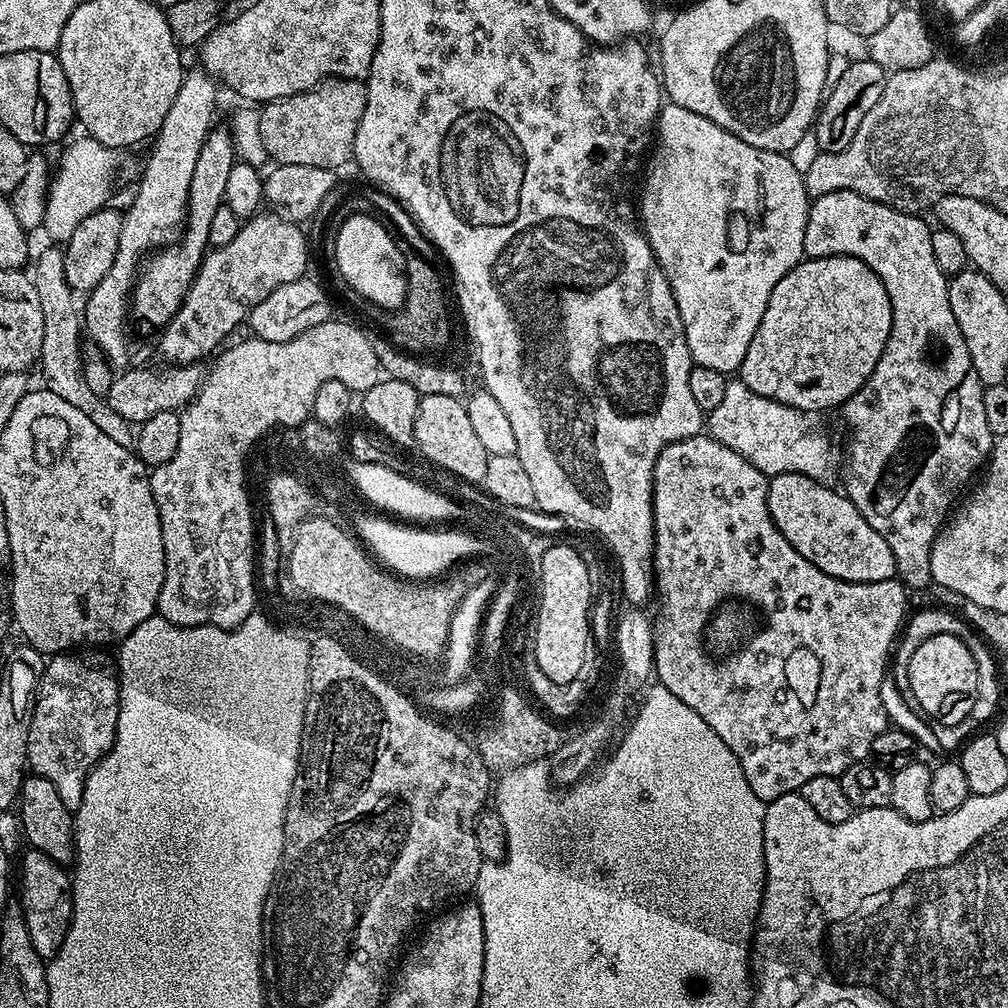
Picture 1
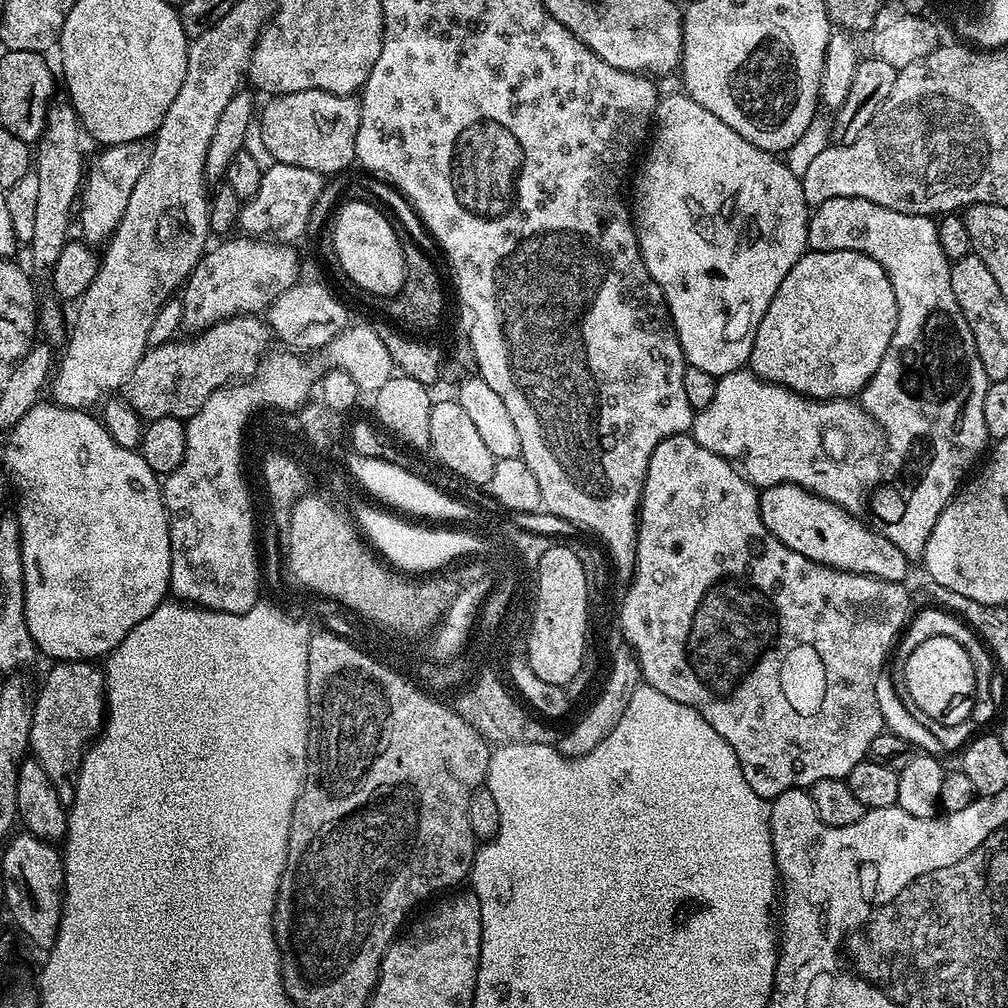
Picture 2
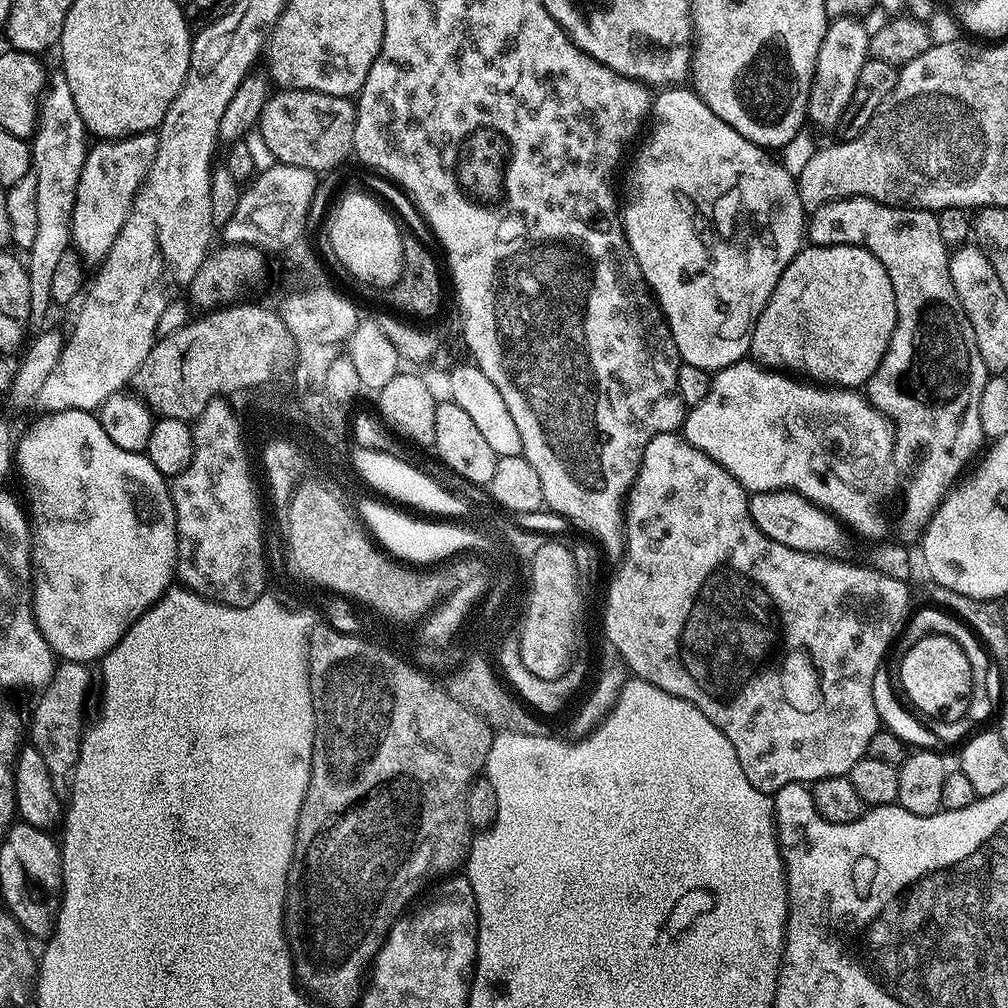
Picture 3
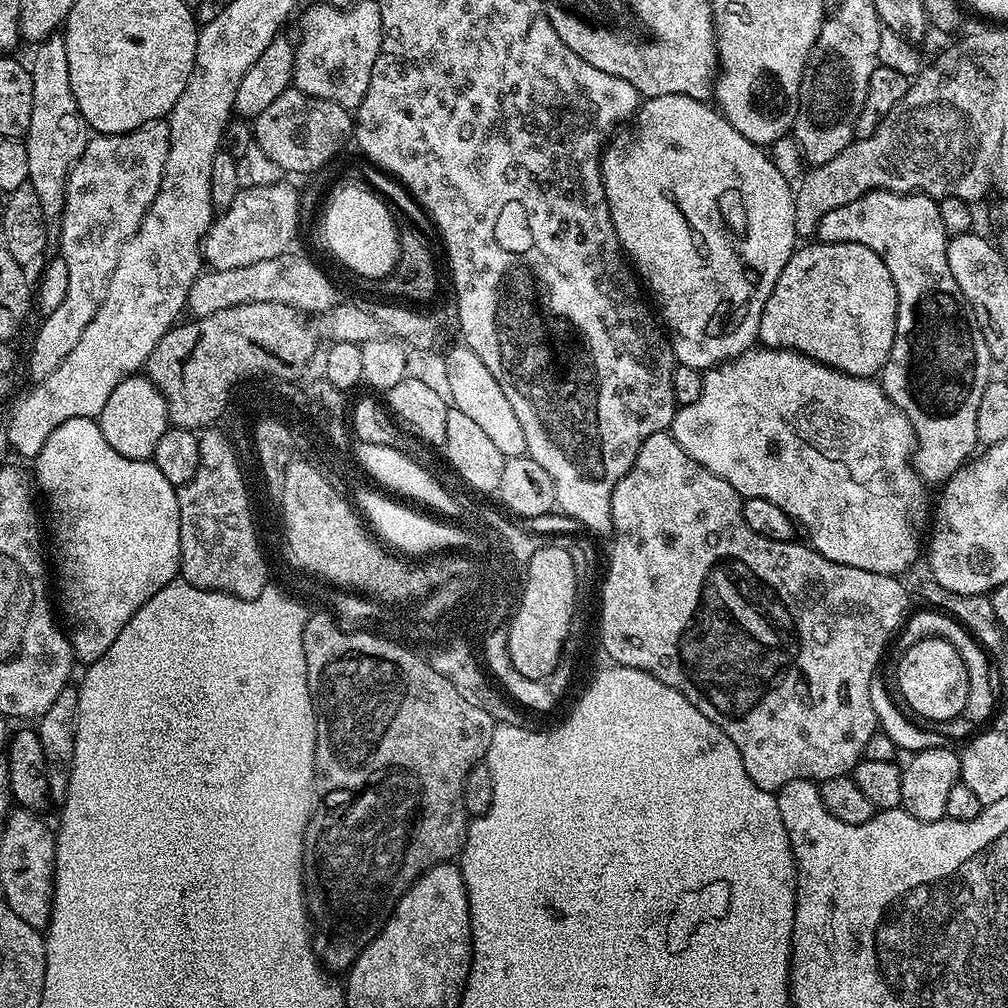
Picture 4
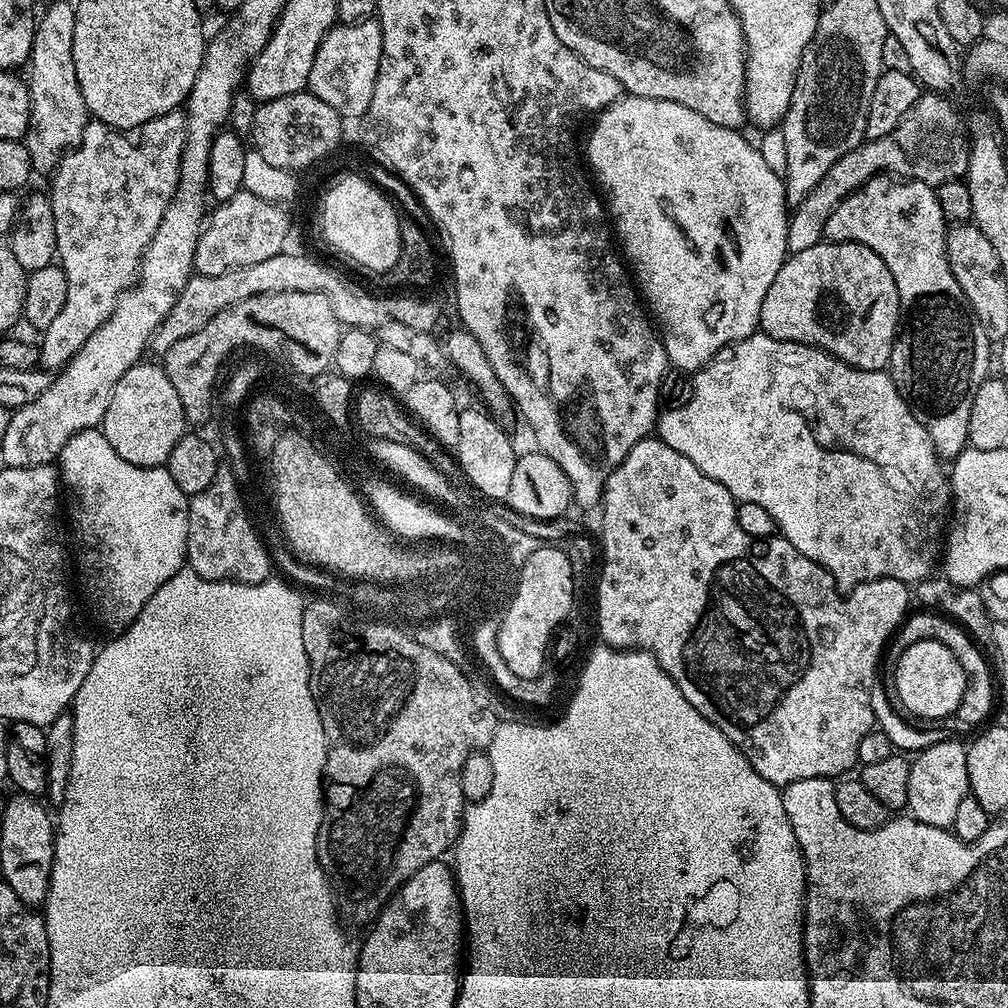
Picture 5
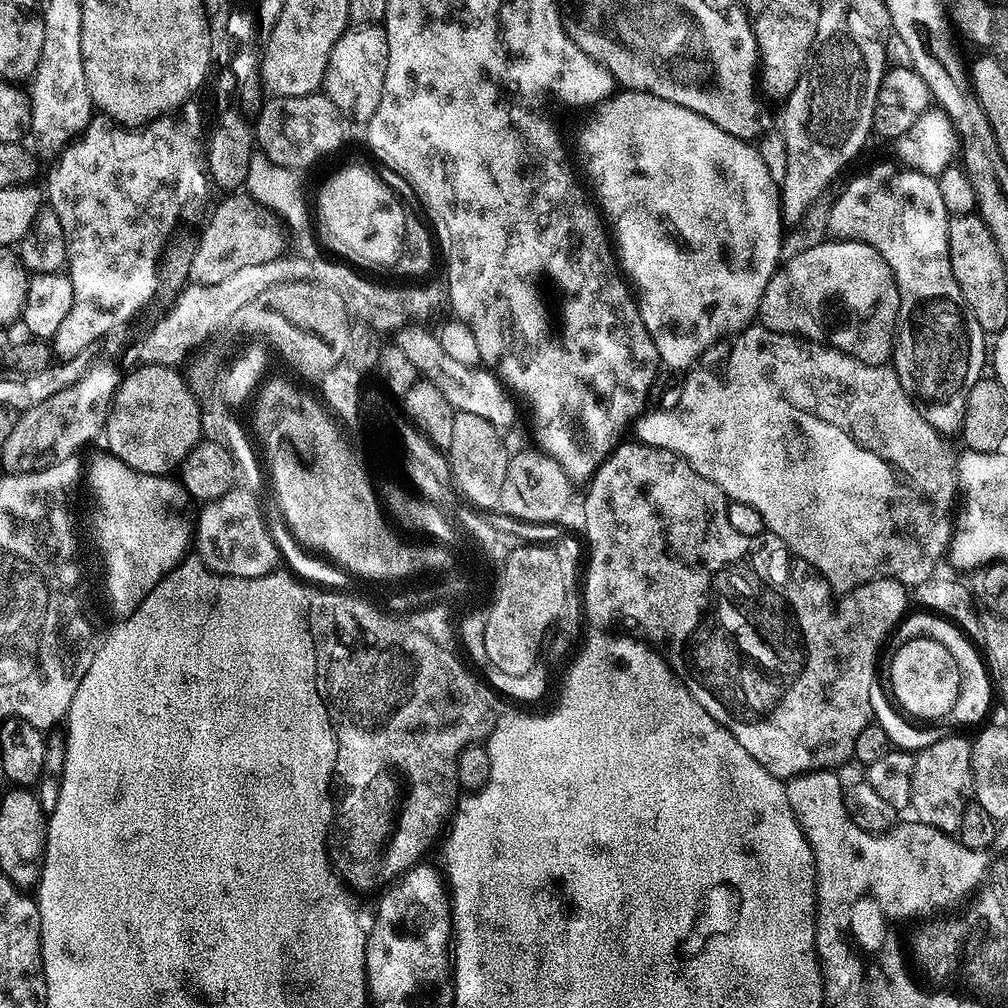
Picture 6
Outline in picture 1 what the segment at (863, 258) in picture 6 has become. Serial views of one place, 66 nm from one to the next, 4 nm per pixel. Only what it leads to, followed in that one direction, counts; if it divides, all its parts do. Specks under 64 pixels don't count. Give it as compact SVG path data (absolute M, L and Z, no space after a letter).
M853 256L805 258L774 286L770 302L766 302L766 314L762 314L746 358L740 363L738 379L754 394L809 414L821 414L827 408L839 409L874 374L891 329L892 307L886 286L882 286L882 278L866 262Z

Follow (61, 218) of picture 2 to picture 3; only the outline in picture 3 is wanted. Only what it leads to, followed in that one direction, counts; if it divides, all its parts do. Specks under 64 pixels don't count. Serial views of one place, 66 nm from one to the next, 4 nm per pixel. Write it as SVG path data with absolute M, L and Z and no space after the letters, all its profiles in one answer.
M56 70L56 73L49 75L40 96L39 118L30 140L32 171L37 183L37 237L26 254L27 278L30 281L30 313L26 334L31 337L47 329L48 312L53 305L51 279L54 278L59 259L71 249L74 200L77 197L78 178L81 177L81 168L87 156L86 138L88 131L78 114L70 84L64 72Z

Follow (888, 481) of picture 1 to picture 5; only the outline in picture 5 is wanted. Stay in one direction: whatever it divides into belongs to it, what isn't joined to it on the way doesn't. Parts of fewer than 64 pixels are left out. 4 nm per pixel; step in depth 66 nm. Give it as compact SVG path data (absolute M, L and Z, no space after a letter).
M891 174L870 178L856 192L851 192L832 211L824 227L825 237L833 244L861 244L886 262L886 270L894 274L900 299L900 327L892 347L890 375L897 390L910 406L910 410L926 426L930 438L941 458L955 458L964 451L968 442L970 406L978 386L989 379L988 347L990 341L982 326L966 307L964 291L958 286L950 270L946 250L946 221L942 206L938 206L935 187L921 180L900 179Z

